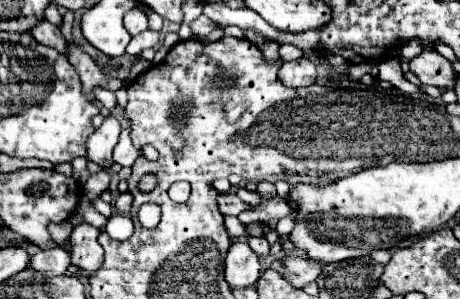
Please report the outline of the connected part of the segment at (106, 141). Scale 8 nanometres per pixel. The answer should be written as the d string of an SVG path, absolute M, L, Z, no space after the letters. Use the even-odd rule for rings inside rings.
M105 117L103 125L99 129L95 129L95 133L87 139L89 161L97 163L103 169L111 167L113 165L111 153L113 153L113 147L117 145L117 141L119 141L119 133L121 133L121 127L119 127L117 119Z

